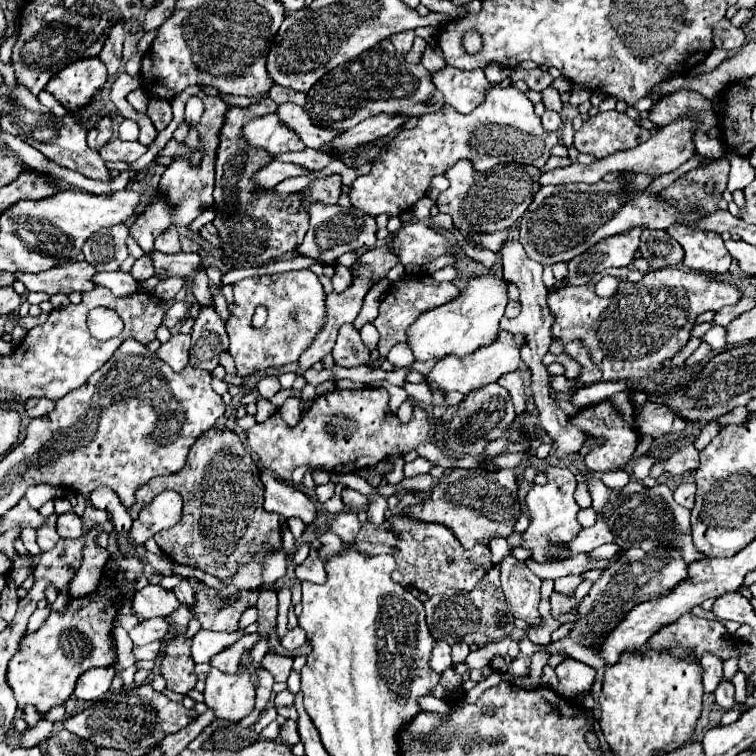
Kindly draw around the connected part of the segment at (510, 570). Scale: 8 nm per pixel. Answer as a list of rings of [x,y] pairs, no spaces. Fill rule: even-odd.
[[[513,558],[503,560],[501,586],[505,594],[505,602],[511,606],[509,612],[515,618],[525,620],[529,626],[539,626],[541,614],[535,608],[539,604],[539,586],[541,580],[525,566],[517,564]]]

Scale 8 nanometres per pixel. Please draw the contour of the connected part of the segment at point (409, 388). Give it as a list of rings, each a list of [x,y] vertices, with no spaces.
[[[407,382],[405,384],[405,392],[415,402],[431,402],[431,390],[427,388],[425,382],[423,384],[411,384],[411,382]]]

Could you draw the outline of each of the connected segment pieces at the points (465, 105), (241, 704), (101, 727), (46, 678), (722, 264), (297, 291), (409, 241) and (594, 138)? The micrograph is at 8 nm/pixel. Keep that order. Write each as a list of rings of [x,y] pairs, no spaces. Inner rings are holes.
[[[453,66],[431,72],[431,80],[443,92],[445,102],[461,114],[473,112],[485,100],[485,90],[491,86],[483,70],[459,70]]]
[[[211,668],[203,696],[217,720],[239,724],[255,704],[255,674],[247,668],[239,668],[239,674],[221,674]]]
[[[143,684],[139,688],[109,694],[105,700],[97,700],[95,704],[81,710],[79,714],[63,720],[63,726],[69,732],[95,742],[99,748],[117,748],[117,750],[131,752],[133,748],[155,746],[161,738],[179,732],[193,720],[195,720],[193,712],[187,714],[183,704],[171,702],[161,692],[155,692],[151,684]]]
[[[137,556],[107,560],[95,592],[83,598],[71,596],[67,602],[67,610],[63,614],[51,612],[35,634],[27,634],[21,640],[21,652],[11,658],[7,670],[9,686],[13,688],[21,710],[27,704],[33,704],[43,716],[53,706],[65,704],[65,700],[73,694],[77,678],[83,672],[91,668],[107,668],[115,664],[111,636],[113,636],[117,612],[123,604],[119,586],[115,584],[117,572],[123,572],[125,580],[135,582],[143,576],[143,562]]]
[[[675,224],[667,232],[671,238],[675,238],[683,246],[685,250],[683,266],[687,270],[693,270],[699,274],[723,274],[729,270],[731,256],[725,250],[719,234],[695,230],[681,224]]]
[[[297,270],[297,272],[285,272],[285,274],[271,274],[271,276],[253,276],[245,278],[241,282],[233,284],[233,302],[235,308],[231,310],[229,320],[225,322],[225,330],[229,334],[229,352],[235,360],[235,374],[237,376],[251,376],[255,372],[267,370],[269,366],[283,366],[297,362],[301,352],[313,342],[317,332],[321,330],[323,318],[325,318],[325,292],[319,282],[319,278],[309,270]],[[257,306],[267,308],[267,322],[261,328],[251,326],[251,318]]]
[[[411,222],[399,228],[391,244],[393,254],[403,266],[407,264],[427,264],[441,254],[449,254],[451,246],[439,230],[425,226],[423,222]]]
[[[599,112],[589,118],[579,132],[575,132],[575,148],[595,158],[611,156],[619,150],[629,150],[645,142],[647,130],[633,124],[623,112]]]

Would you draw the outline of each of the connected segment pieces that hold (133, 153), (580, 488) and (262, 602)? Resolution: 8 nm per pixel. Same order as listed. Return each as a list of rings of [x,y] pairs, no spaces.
[[[113,140],[101,148],[101,158],[111,160],[111,162],[135,162],[145,152],[147,152],[147,148],[139,142]]]
[[[578,482],[574,497],[580,508],[591,507],[591,497],[583,482]]]
[[[263,590],[257,604],[255,604],[259,616],[257,616],[257,632],[261,638],[269,640],[269,648],[267,652],[271,654],[279,654],[279,656],[289,656],[289,658],[297,658],[297,656],[307,656],[311,652],[311,644],[303,644],[299,648],[299,652],[285,652],[285,648],[281,648],[279,644],[279,636],[275,632],[275,618],[277,618],[277,592],[275,590]]]

